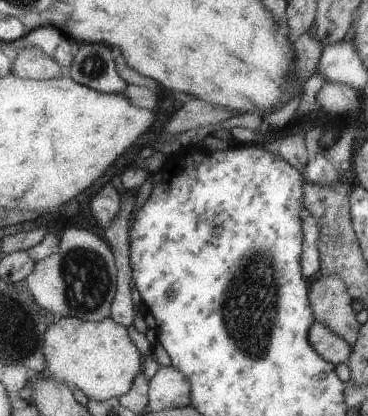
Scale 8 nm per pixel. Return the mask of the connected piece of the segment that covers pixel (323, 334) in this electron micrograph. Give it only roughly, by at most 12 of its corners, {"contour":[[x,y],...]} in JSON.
{"contour":[[322,322],[310,326],[309,341],[326,362],[347,363],[350,344]]}

